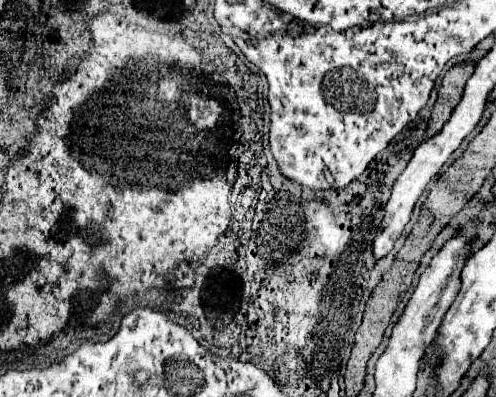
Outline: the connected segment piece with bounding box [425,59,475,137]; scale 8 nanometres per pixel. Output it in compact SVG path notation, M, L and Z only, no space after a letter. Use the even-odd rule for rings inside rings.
M467 59L467 61L461 61L461 63L453 65L445 73L445 77L441 81L441 87L439 87L439 97L433 105L433 115L431 115L429 129L427 129L425 137L435 135L447 123L447 119L451 117L451 111L459 103L459 99L463 95L463 89L465 89L465 83L467 83L469 75L473 75L473 71L475 71L475 61Z

